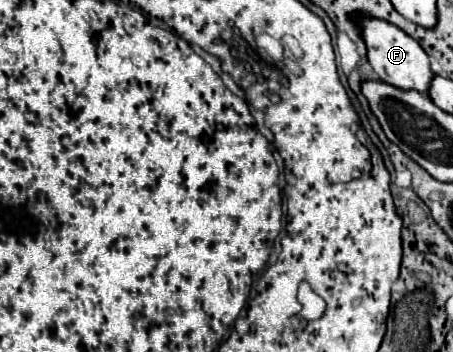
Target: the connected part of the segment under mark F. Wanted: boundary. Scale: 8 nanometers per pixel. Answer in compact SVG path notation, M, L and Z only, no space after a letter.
M363 18L361 26L363 26L363 38L367 42L369 64L375 70L375 74L383 82L387 82L399 90L417 90L421 94L427 94L429 84L435 76L435 72L431 70L427 52L395 24L389 24L389 22L383 22L377 18Z

